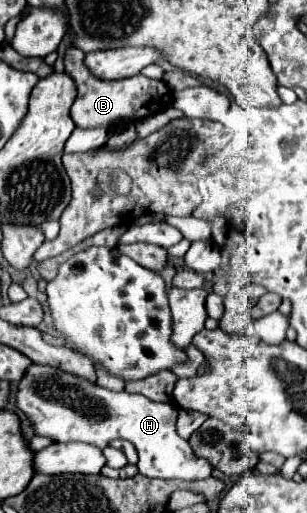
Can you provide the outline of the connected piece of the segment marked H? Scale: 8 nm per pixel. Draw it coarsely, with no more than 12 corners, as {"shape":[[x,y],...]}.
{"shape":[[30,364],[16,408],[36,436],[136,446],[148,478],[208,478],[178,410]]}

